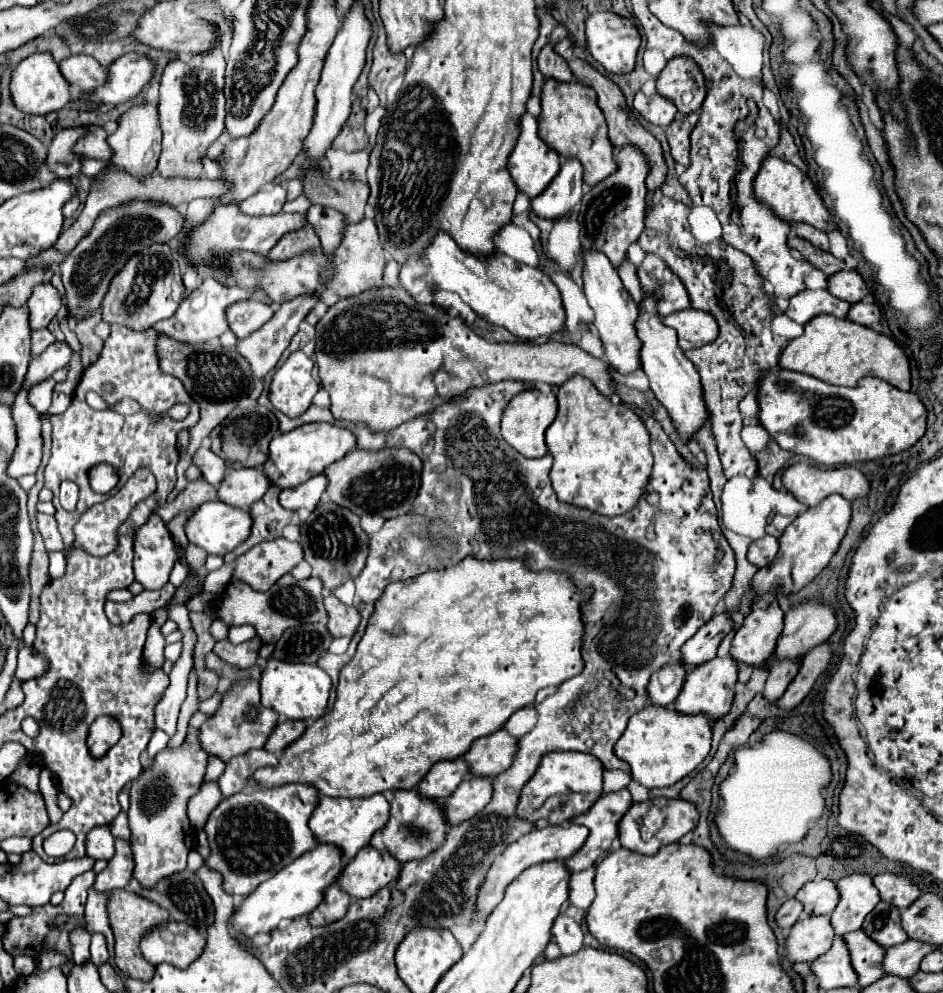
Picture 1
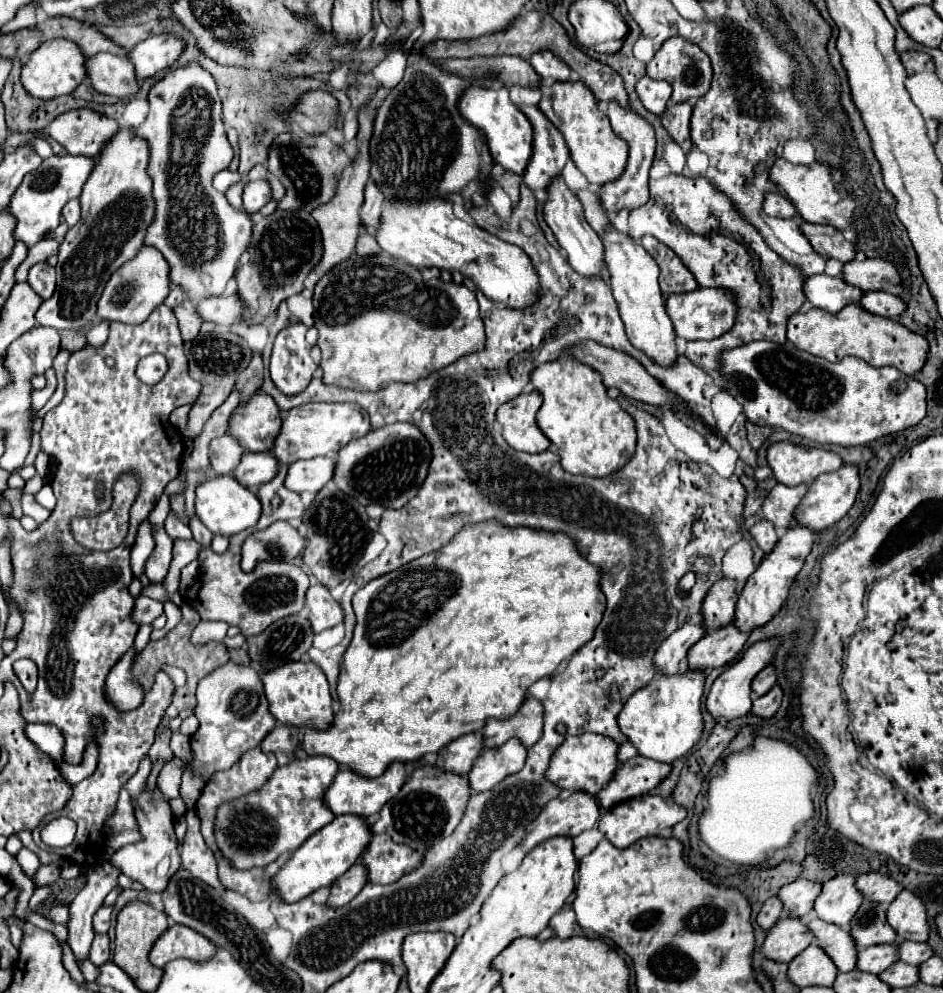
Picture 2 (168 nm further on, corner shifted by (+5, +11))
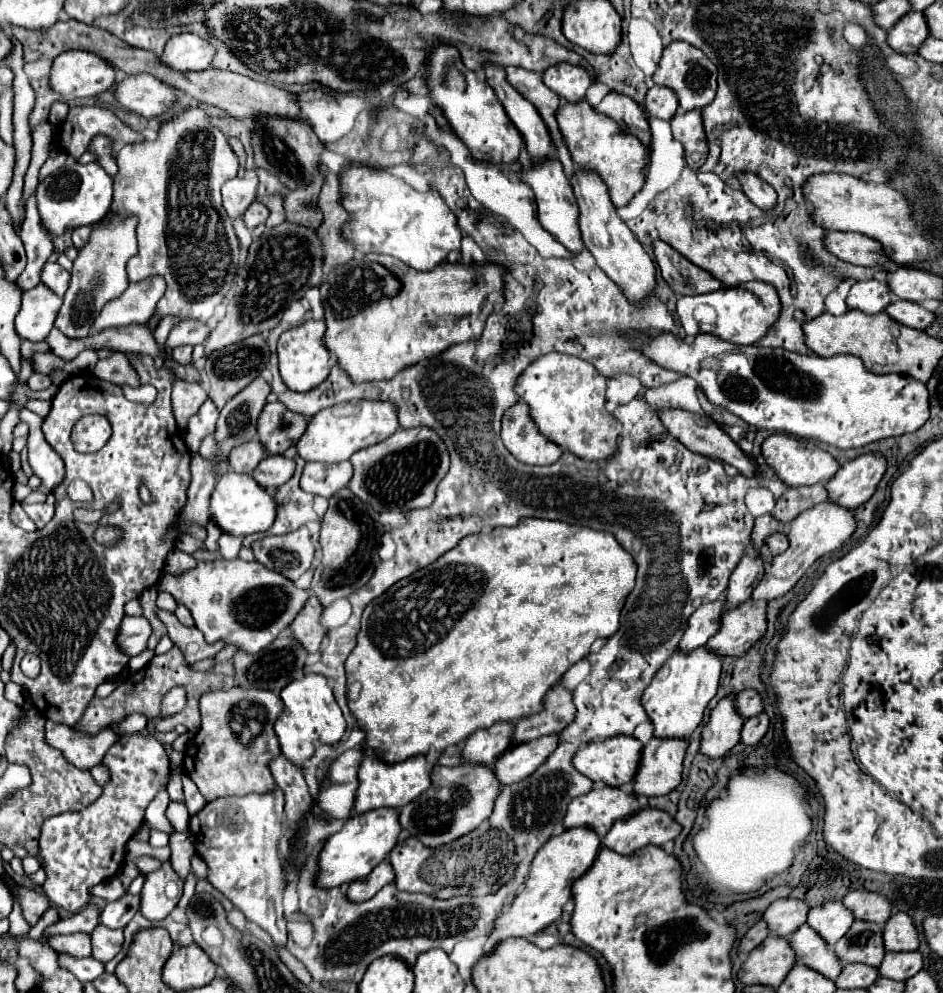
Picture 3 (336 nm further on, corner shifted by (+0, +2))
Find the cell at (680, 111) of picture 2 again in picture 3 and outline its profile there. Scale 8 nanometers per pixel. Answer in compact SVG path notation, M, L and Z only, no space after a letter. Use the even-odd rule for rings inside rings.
M702 110L680 112L672 120L672 136L682 142L686 150L686 162L692 170L698 170L708 156L708 140L702 126Z

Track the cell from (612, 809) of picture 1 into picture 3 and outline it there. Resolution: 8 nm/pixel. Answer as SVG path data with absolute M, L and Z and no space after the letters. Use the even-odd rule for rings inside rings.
M652 738L642 752L640 768L634 778L638 796L664 796L682 780L682 760L688 748L686 738Z

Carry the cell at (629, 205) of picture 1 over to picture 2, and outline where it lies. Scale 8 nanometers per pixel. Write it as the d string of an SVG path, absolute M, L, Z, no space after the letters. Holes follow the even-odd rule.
M615 101L609 103L609 119L611 119L611 127L613 127L615 135L625 139L627 145L629 145L629 161L627 161L627 167L621 173L621 177L615 179L615 181L603 183L597 191L597 195L599 195L599 201L601 201L601 205L607 213L619 213L621 209L633 211L633 209L643 207L649 201L647 179L649 179L649 169L653 165L653 157L655 157L655 131L635 111L623 109Z

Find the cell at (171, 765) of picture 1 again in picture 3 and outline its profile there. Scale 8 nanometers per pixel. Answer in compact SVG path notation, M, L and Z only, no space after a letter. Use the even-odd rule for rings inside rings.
M168 862L162 864L160 870L146 874L146 884L142 888L142 906L140 912L150 922L164 920L182 896L184 882L172 870Z

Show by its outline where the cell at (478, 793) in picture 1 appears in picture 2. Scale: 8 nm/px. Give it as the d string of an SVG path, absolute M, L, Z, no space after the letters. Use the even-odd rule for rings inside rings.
M507 741L505 745L497 749L483 751L471 765L471 771L467 773L467 781L473 793L483 793L493 789L503 777L517 773L521 765L525 763L527 749L517 741Z

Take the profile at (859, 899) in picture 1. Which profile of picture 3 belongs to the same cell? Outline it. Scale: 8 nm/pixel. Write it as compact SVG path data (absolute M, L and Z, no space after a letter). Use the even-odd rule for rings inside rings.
M828 902L810 908L806 922L822 936L828 946L834 946L852 926L854 916L842 906L842 902Z

